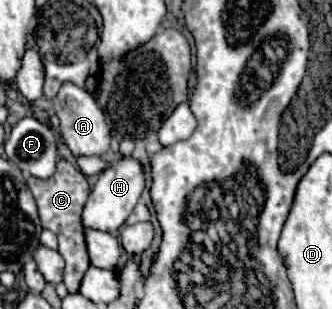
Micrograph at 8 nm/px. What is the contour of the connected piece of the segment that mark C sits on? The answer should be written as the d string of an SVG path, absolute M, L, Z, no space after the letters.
M58 159L56 173L50 179L28 177L26 183L36 199L42 229L50 229L52 233L58 235L58 243L60 243L58 251L66 261L64 285L68 287L68 293L76 293L80 287L82 275L90 267L86 243L84 243L84 227L82 227L82 209L84 209L84 203L88 201L88 193L90 193L86 175L80 169L76 169L72 163L68 163L66 159Z

